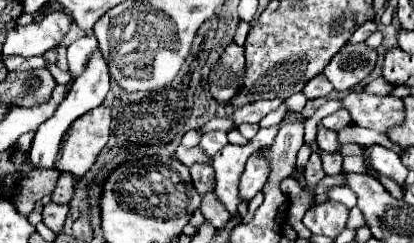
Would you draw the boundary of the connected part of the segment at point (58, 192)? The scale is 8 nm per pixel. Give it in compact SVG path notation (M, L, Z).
M60 171L56 189L54 189L52 195L50 195L52 201L54 201L54 203L62 203L62 205L66 205L66 203L72 199L72 193L74 193L74 179L72 179L72 173Z

